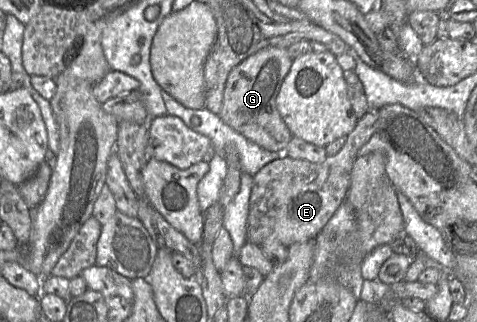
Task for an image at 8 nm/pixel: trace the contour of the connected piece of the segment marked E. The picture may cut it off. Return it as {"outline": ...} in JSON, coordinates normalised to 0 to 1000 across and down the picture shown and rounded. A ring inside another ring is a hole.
{"outline":[[[792,342],[771,345],[725,422],[717,463],[673,506],[593,481],[530,543],[516,748],[541,764],[581,748],[606,767],[658,742],[723,621],[751,466],[790,407],[792,379]]]}

